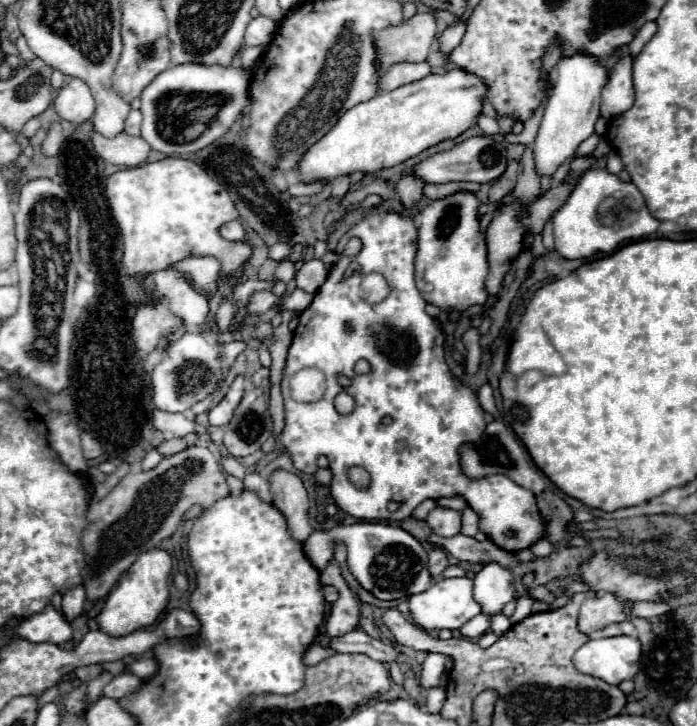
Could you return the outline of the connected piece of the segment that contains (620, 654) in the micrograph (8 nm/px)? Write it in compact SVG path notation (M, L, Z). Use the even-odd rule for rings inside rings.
M633 636L595 638L573 654L573 664L581 674L619 684L631 680L639 672L641 642Z

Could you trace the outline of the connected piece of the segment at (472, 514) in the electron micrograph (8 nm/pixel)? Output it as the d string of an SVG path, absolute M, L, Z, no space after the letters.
M465 506L461 532L463 532L465 536L475 536L477 530L479 530L479 516L477 516L477 512L475 512L471 506Z

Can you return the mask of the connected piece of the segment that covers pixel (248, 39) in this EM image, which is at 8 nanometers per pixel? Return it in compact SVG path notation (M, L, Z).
M257 16L249 22L247 32L245 32L245 40L243 46L261 46L265 48L271 40L273 40L273 32L275 32L275 22L271 22L265 16Z

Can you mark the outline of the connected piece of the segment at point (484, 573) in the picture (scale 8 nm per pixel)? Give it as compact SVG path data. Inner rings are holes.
M497 562L483 564L483 568L475 574L473 594L475 600L481 604L483 612L491 616L491 630L497 636L503 636L511 628L511 622L501 614L501 608L503 604L515 598L515 584L511 570Z

